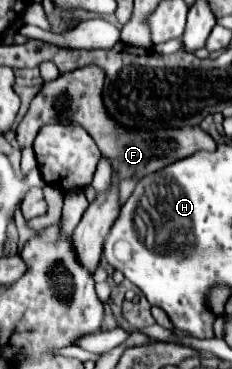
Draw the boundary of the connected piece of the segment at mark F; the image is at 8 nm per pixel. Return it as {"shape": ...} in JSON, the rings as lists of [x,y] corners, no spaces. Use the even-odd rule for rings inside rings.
{"shape":[[[98,66],[76,68],[72,72],[60,74],[56,80],[46,82],[42,90],[36,94],[36,98],[32,100],[24,120],[20,122],[16,130],[18,144],[22,148],[32,146],[34,136],[38,134],[38,128],[42,128],[42,124],[50,124],[50,122],[82,124],[82,128],[86,128],[90,136],[96,140],[100,152],[110,160],[112,168],[118,170],[120,180],[130,178],[130,176],[136,176],[140,180],[142,176],[152,174],[198,150],[214,152],[216,142],[200,126],[190,126],[182,130],[162,128],[158,132],[122,132],[122,128],[114,128],[106,112],[102,112],[102,84],[104,84],[104,72]]]}

